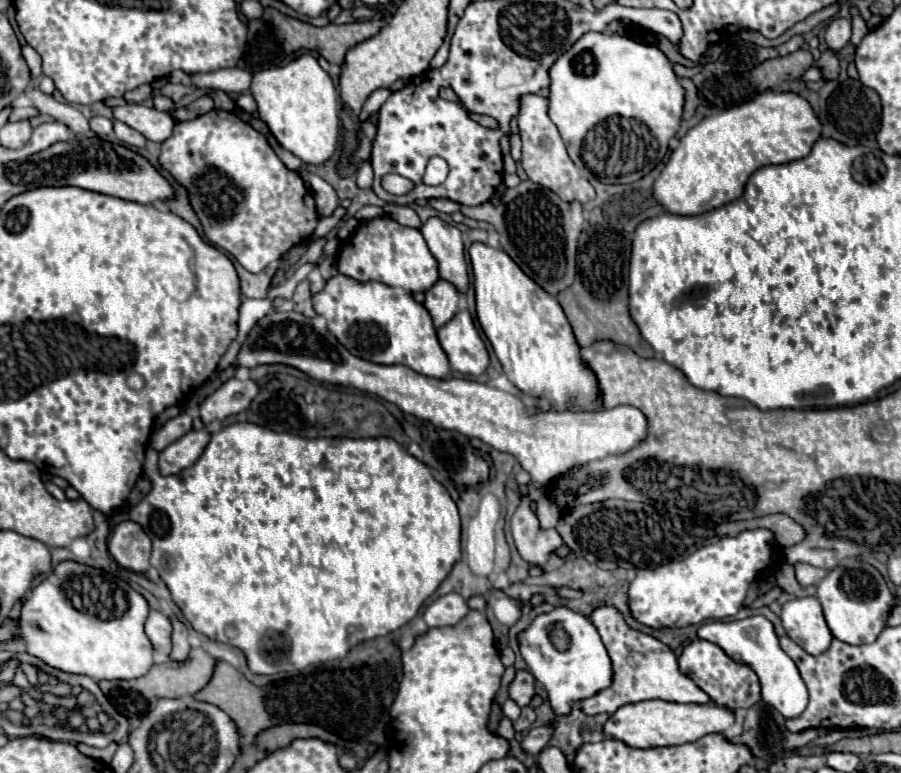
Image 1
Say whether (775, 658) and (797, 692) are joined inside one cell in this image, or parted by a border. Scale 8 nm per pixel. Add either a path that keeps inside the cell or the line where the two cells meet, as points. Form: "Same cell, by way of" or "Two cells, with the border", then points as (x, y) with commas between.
Same cell, by way of (788, 673)

